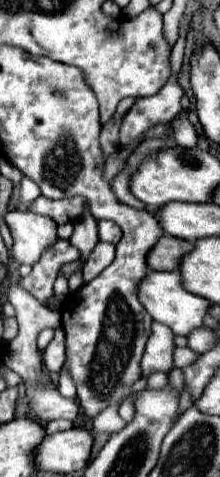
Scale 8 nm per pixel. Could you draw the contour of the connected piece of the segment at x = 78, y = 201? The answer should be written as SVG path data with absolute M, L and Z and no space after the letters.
M39 197L33 205L31 211L39 213L39 215L47 215L51 217L55 223L67 223L67 221L77 221L81 211L83 211L83 197L71 197L71 199L47 199L47 197Z

